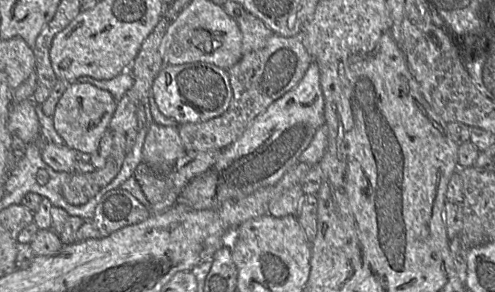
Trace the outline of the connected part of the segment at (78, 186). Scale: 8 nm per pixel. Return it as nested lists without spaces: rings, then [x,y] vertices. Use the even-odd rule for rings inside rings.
[[[113,132],[112,149],[104,167],[89,173],[71,173],[71,179],[62,186],[63,197],[73,205],[86,204],[116,177],[126,154],[126,133]]]

